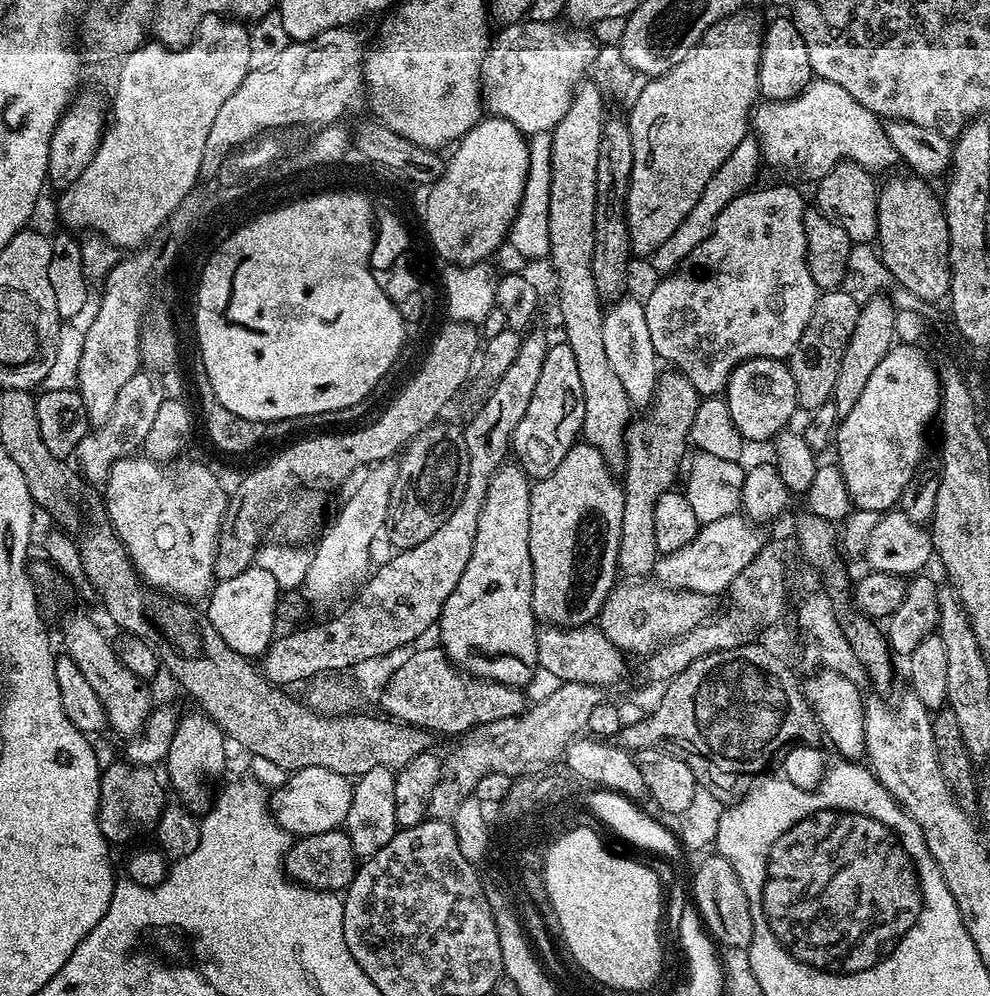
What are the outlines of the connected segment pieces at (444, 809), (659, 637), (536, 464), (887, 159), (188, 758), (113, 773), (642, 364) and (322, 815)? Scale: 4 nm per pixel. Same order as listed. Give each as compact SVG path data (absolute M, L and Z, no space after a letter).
M561 682L554 694L540 703L533 703L523 716L502 718L472 729L448 757L443 757L440 784L434 786L428 816L436 822L451 821L458 806L470 799L486 774L501 772L517 778L539 769L546 762L559 761L567 753L569 744L587 729L594 706L600 703L602 692L594 685Z
M620 582L600 608L598 627L621 652L651 654L668 641L686 636L713 615L713 597L701 593L676 591L673 588L639 588L636 582Z
M566 342L559 343L549 347L546 362L542 362L538 386L534 386L534 398L530 398L530 407L512 435L511 451L530 478L554 474L562 458L570 454L582 436L586 406L582 398L578 362L574 358L574 350L570 350Z
M819 78L805 86L792 100L764 100L750 117L750 128L760 146L763 161L774 168L793 168L811 182L818 182L843 160L862 166L867 172L887 173L901 163L898 150L884 133L885 123L862 102L854 102L842 86Z
M193 710L189 716L181 715L176 721L176 733L170 738L170 746L166 757L168 772L172 775L172 788L177 792L179 799L193 813L200 814L209 807L210 796L204 793L201 784L204 776L216 776L224 768L224 731L199 710Z
M119 762L103 769L100 774L100 805L98 826L109 845L124 844L139 836L155 833L160 815L165 810L164 788L151 767Z
M631 294L619 297L605 311L600 329L602 342L606 345L606 354L610 357L610 367L614 369L614 374L626 389L633 409L647 409L656 392L656 383L662 371L662 364L654 350L654 342L650 342L650 330L646 326L643 303L639 299L636 301Z
M306 766L291 773L285 783L271 793L270 804L273 809L280 808L281 817L288 816L289 825L300 824L304 820L303 835L322 834L323 831L339 829L347 821L352 786L353 781L349 777L334 770L326 770L322 766Z

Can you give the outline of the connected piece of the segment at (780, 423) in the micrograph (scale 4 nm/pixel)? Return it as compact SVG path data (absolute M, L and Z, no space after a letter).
M754 358L739 364L728 379L726 401L734 426L748 442L771 441L791 425L792 415L798 412L794 378L784 360Z

